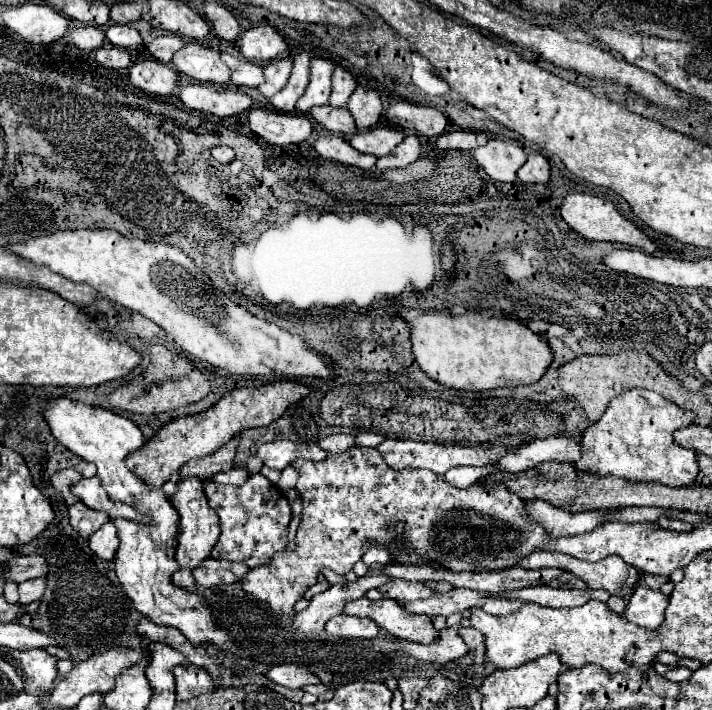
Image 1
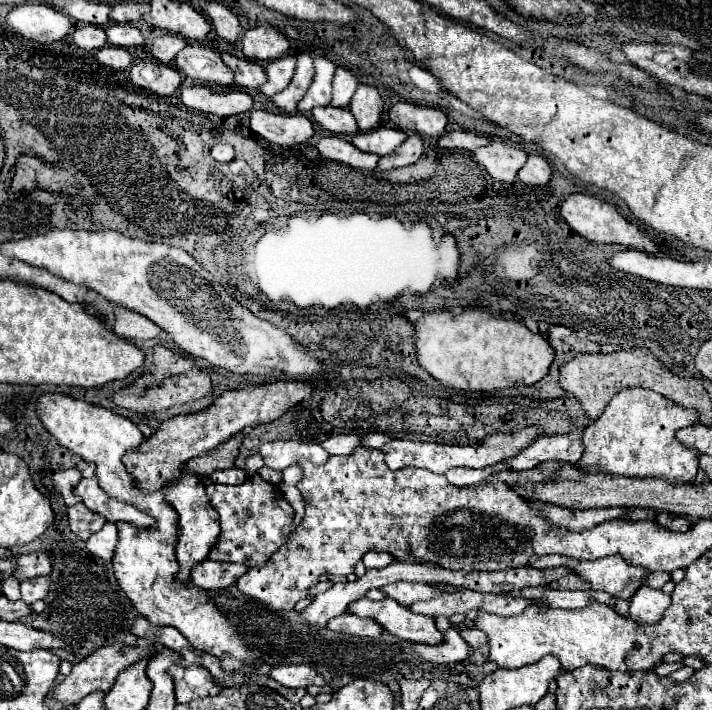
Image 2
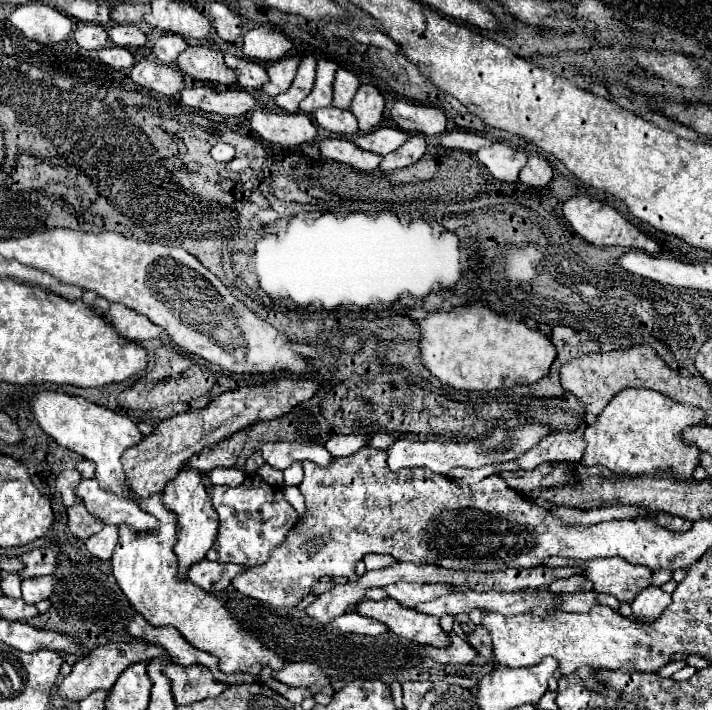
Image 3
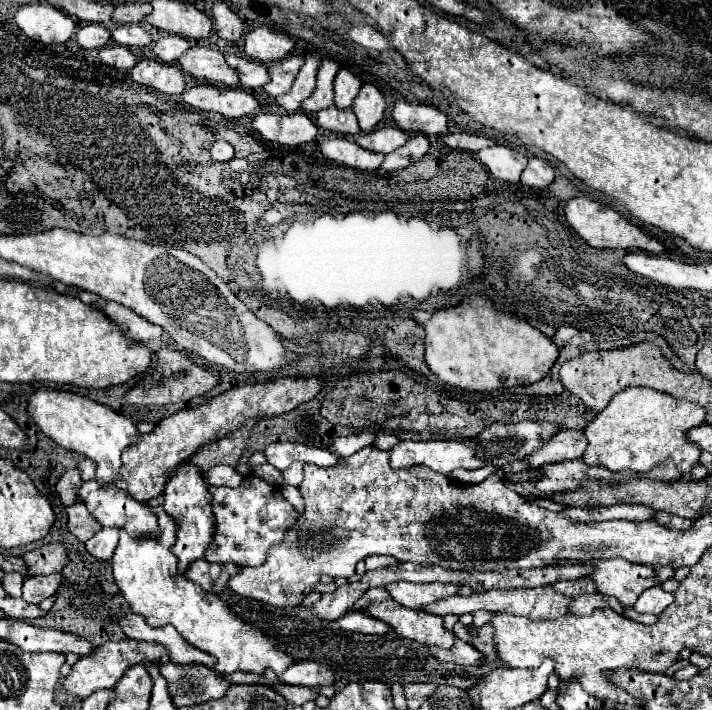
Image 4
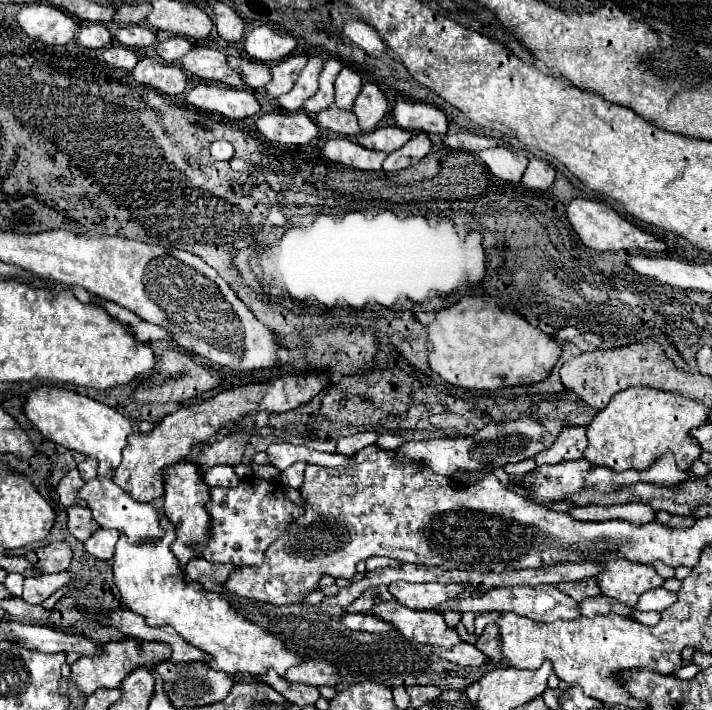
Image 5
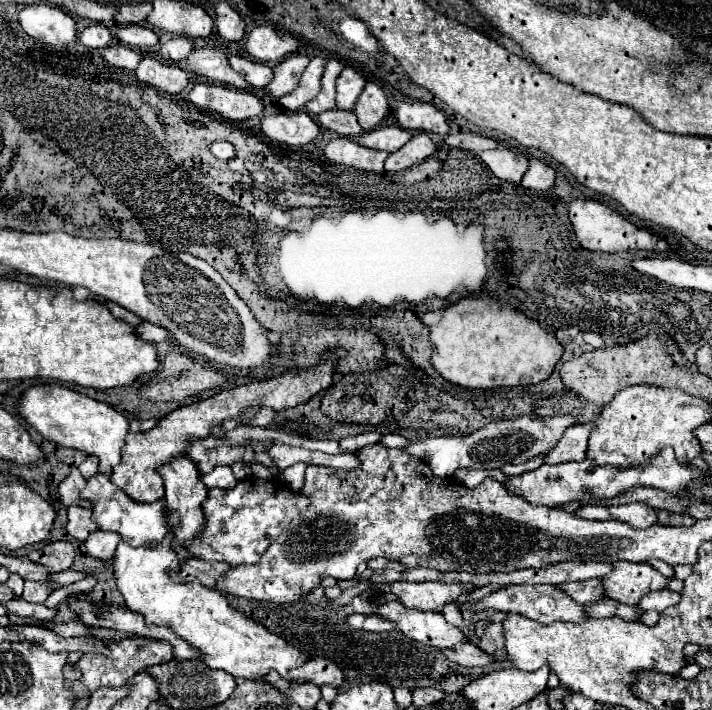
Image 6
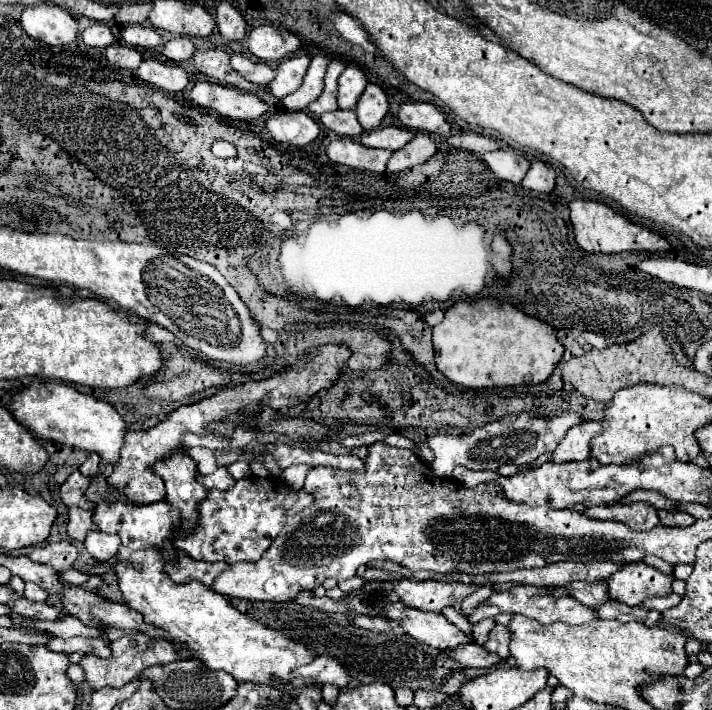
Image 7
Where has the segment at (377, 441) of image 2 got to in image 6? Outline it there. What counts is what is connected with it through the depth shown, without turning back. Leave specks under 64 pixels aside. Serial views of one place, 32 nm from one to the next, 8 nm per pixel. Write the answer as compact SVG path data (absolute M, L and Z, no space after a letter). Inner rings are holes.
M386 434L386 436L382 436L380 444L386 448L404 448L408 444L408 440L400 434Z

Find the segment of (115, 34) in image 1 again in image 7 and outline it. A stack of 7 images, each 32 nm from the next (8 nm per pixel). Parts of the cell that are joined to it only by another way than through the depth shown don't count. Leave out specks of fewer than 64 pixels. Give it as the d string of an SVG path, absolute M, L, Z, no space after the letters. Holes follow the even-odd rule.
M140 24L124 26L120 30L120 40L130 46L158 46L158 44L162 44L162 36L156 30L144 28Z

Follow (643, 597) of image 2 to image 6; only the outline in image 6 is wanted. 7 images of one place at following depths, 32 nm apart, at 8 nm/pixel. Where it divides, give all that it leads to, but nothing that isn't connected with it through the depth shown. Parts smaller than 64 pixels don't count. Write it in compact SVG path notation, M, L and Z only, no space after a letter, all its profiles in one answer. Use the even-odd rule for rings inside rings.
M660 590L660 592L650 592L644 596L644 600L638 602L638 608L642 610L656 610L656 612L664 612L668 606L674 606L680 600L678 592L670 592L670 590Z

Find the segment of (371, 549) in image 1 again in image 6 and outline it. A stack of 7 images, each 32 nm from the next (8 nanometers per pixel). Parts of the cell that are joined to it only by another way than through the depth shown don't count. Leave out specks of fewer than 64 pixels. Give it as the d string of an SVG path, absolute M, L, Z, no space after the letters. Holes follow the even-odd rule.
M372 558L368 560L368 568L370 570L382 570L382 568L394 568L394 570L404 570L406 566L396 562L396 560L388 560L388 558Z

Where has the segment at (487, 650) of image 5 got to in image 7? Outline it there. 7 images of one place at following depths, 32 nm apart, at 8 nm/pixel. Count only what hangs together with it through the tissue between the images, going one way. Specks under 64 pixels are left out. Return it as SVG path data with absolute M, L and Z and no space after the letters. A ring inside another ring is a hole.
M496 624L490 634L488 640L482 644L482 648L486 648L488 652L498 654L502 660L508 658L508 630L502 624Z

